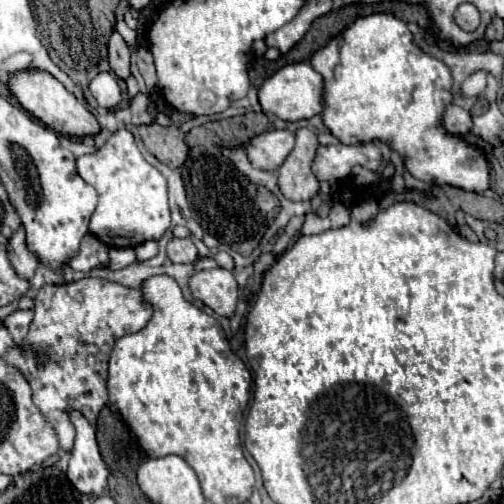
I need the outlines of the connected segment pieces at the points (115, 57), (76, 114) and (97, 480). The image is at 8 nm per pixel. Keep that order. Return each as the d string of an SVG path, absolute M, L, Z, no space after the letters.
M116 29L112 31L108 41L108 61L110 61L110 69L120 79L126 79L130 75L130 49Z
M16 71L10 77L10 91L12 95L20 101L20 105L34 115L36 119L40 119L44 125L52 127L54 131L58 131L60 135L70 135L70 137L86 137L86 135L98 135L100 133L100 125L96 121L96 117L70 93L64 89L64 85L54 79L50 73L46 71Z
M68 409L68 417L76 429L76 439L70 451L66 475L78 491L94 497L104 495L108 485L108 469L100 457L94 427L76 409Z

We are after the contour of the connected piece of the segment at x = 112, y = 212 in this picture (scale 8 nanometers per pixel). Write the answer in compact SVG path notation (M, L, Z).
M116 131L102 149L78 157L76 169L98 193L98 205L90 217L90 233L108 247L136 247L150 239L158 241L170 227L166 179L142 157L130 131Z

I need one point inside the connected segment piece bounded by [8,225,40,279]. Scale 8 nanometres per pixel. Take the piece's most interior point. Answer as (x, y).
(23, 260)

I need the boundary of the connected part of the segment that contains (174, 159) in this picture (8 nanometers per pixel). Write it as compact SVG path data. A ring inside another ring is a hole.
M156 121L152 125L140 125L140 139L146 149L168 167L180 167L188 157L188 145L184 143L184 133L170 125L162 127Z

